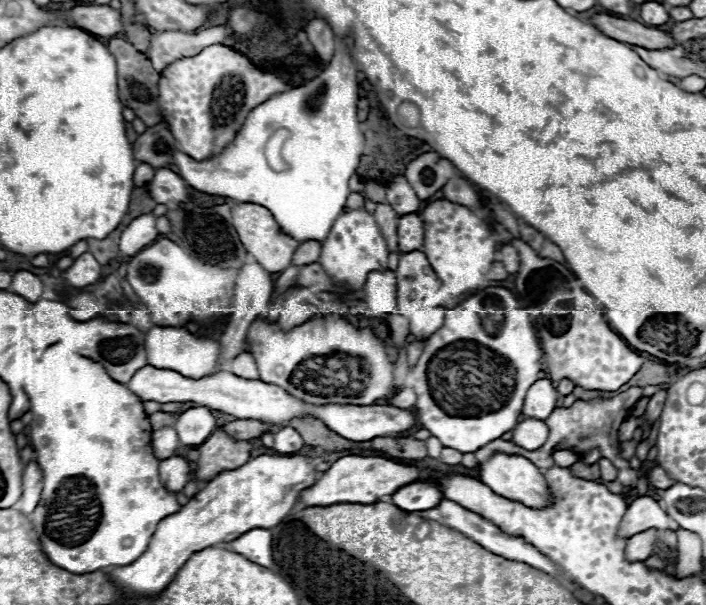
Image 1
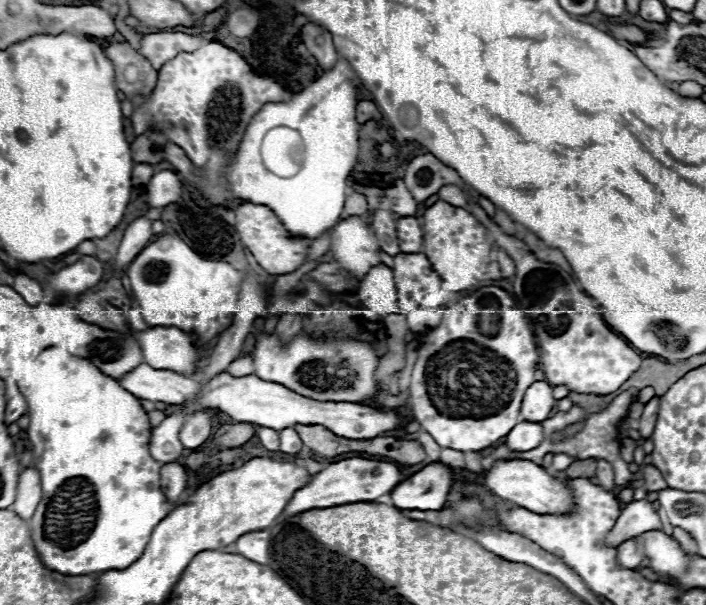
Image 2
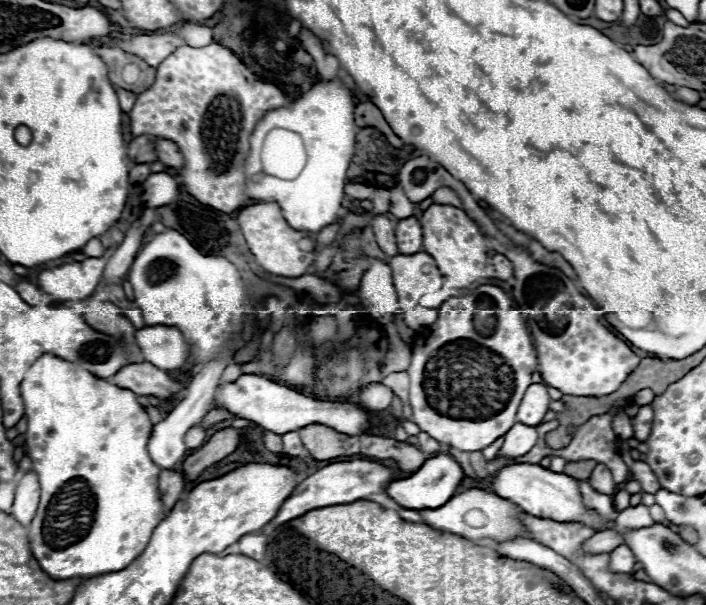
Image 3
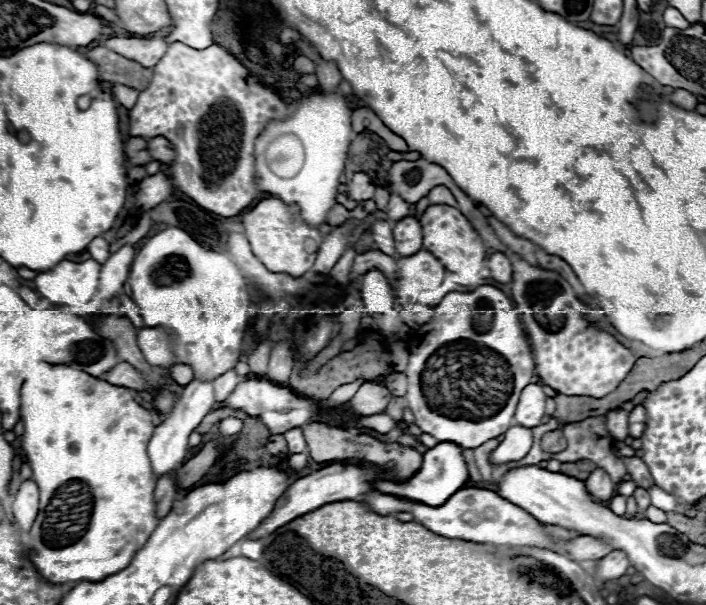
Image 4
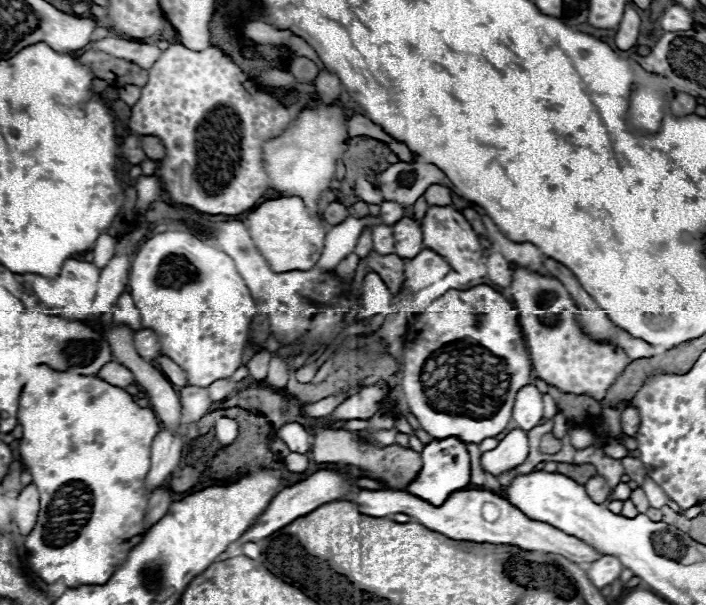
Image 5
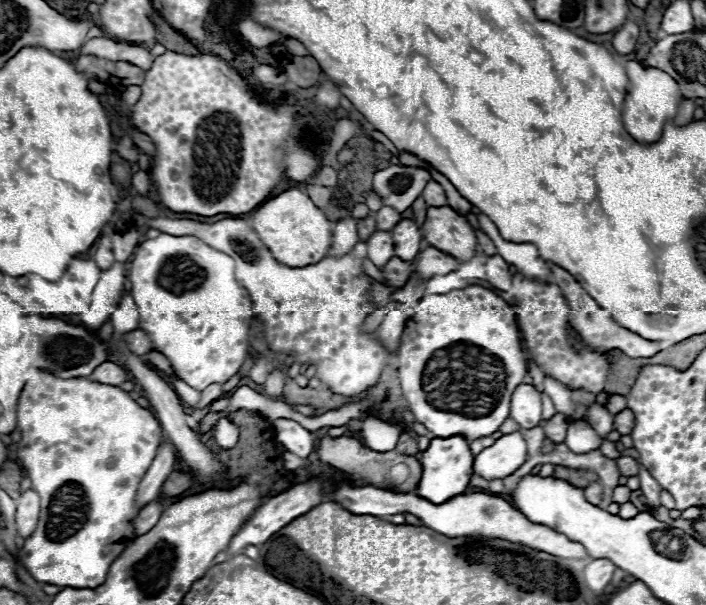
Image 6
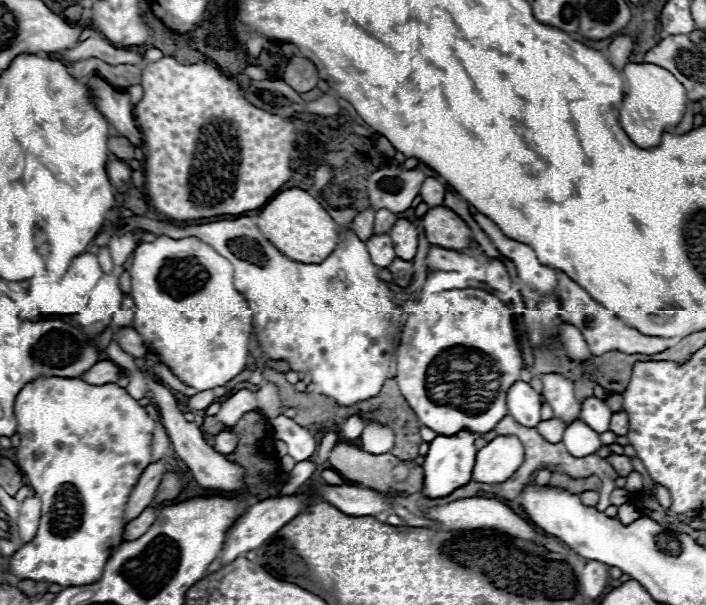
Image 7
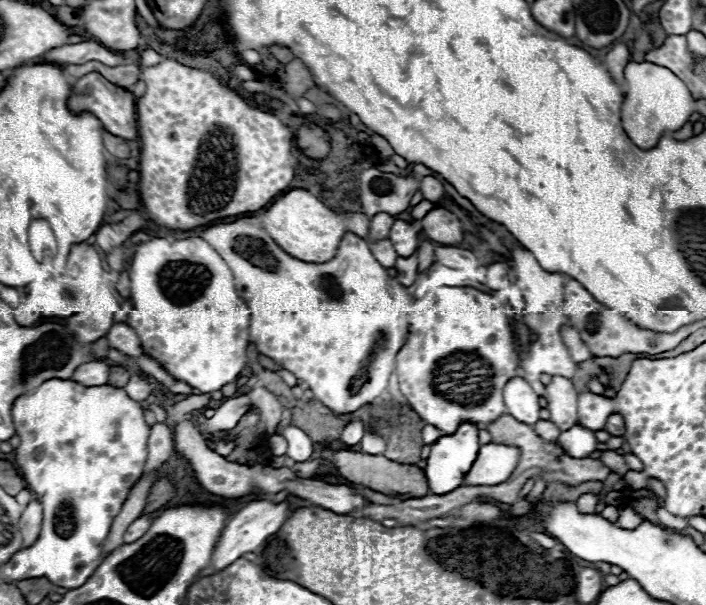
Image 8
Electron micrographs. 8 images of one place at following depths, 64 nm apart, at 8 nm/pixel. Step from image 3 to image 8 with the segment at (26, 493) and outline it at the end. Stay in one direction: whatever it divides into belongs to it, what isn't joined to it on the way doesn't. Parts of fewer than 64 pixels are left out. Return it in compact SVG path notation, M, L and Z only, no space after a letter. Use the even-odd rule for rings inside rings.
M34 500L24 508L24 514L20 518L20 532L24 536L24 548L36 542L36 538L40 536L40 526L42 526L42 506L38 500Z

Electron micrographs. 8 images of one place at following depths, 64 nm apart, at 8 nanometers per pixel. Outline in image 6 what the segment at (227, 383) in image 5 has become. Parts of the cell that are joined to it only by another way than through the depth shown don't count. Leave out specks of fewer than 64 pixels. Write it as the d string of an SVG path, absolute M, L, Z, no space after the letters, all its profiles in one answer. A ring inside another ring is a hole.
M212 384L212 386L208 386L208 388L202 392L202 396L200 396L200 408L208 406L210 402L214 402L214 400L218 400L218 398L222 398L222 384Z

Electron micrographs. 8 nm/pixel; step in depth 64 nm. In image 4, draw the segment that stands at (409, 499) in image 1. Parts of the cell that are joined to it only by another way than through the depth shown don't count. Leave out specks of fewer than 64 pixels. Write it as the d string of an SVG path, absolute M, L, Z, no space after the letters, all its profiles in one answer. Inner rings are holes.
M440 442L434 448L428 448L424 452L424 464L422 468L404 484L388 482L388 480L376 480L372 484L374 490L380 490L384 494L394 494L394 496L404 496L414 502L422 502L428 506L442 506L456 490L460 490L468 480L468 466L464 460L464 454L456 442Z

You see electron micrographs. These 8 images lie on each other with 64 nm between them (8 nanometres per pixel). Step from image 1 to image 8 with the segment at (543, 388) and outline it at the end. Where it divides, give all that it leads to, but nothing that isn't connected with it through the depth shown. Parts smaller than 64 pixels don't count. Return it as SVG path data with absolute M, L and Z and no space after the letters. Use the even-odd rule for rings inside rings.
M520 376L510 378L508 386L504 386L504 404L506 412L524 424L536 424L540 420L540 396Z

